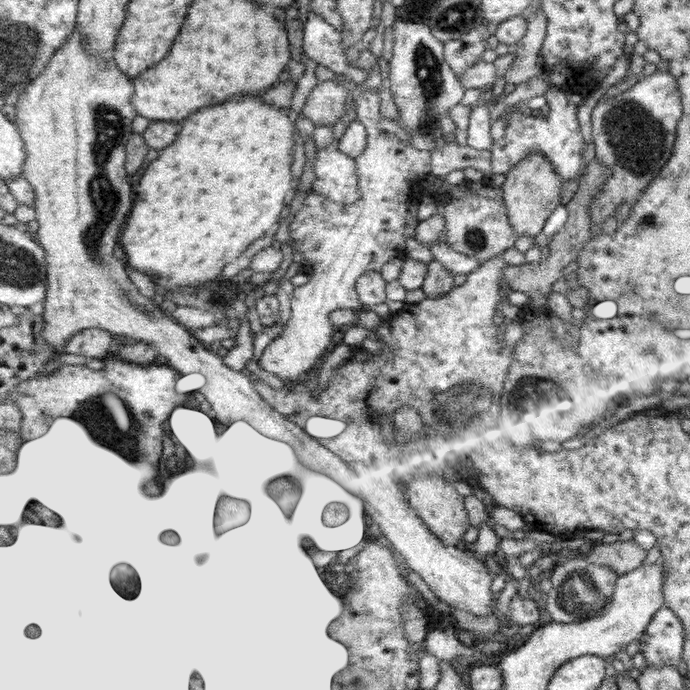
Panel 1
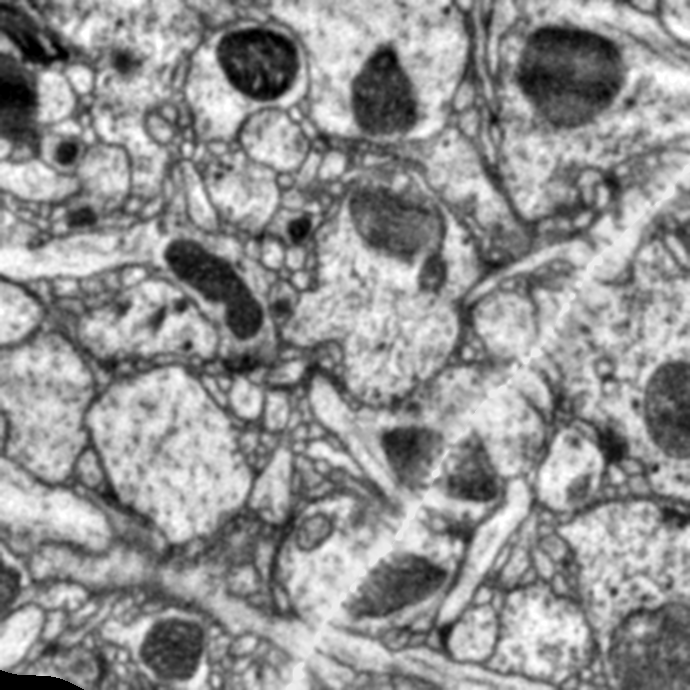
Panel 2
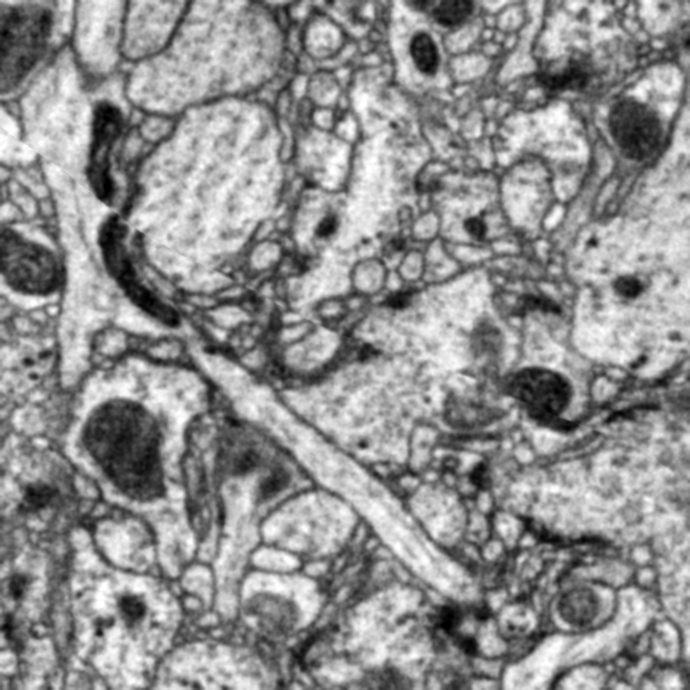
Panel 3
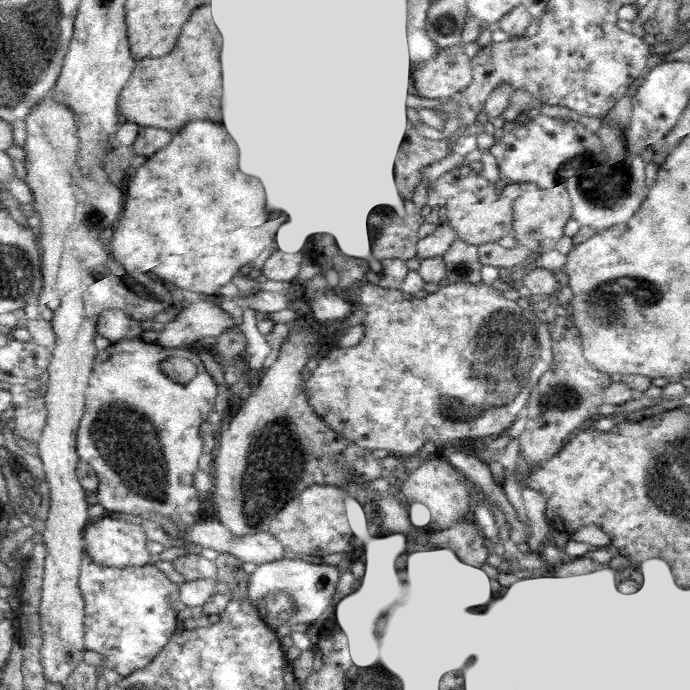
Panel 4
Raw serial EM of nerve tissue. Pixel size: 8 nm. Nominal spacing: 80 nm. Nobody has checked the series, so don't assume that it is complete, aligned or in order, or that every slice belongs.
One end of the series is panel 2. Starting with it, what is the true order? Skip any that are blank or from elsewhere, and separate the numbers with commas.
2, 4, 3, 1

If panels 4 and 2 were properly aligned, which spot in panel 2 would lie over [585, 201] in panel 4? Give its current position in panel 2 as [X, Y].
[273, 91]

